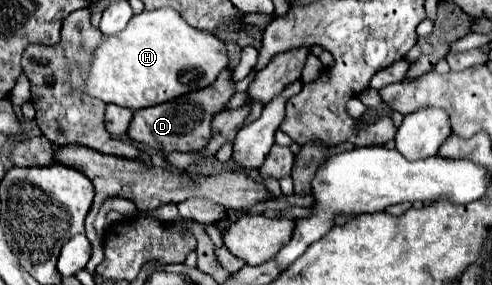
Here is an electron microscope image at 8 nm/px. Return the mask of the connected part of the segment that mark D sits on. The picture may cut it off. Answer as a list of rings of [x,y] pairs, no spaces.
[[[223,70],[219,74],[217,82],[205,90],[197,90],[197,92],[191,92],[177,100],[157,104],[151,108],[135,110],[127,136],[135,142],[147,144],[149,148],[155,148],[161,152],[197,152],[197,150],[201,150],[211,138],[211,118],[217,112],[221,112],[223,104],[235,94],[233,86],[229,82],[229,76],[231,76],[231,72]]]

